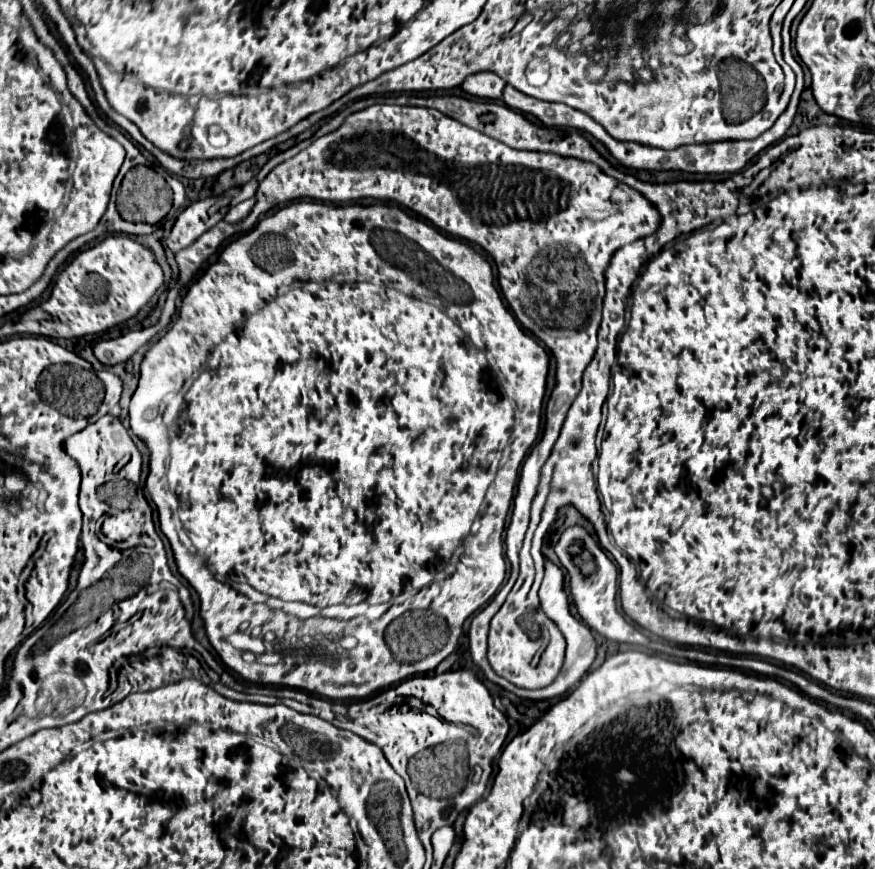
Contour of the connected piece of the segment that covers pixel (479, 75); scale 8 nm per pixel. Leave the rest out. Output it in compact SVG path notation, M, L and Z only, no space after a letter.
M476 72L476 74L468 74L468 78L464 80L462 88L474 96L480 98L490 98L490 100L498 100L502 98L502 88L504 88L504 80L498 78L498 74L492 72Z

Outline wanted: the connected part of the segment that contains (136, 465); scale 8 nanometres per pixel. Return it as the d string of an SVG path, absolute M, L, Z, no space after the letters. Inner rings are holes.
M102 416L98 422L86 426L82 432L74 434L66 442L68 454L80 464L82 478L108 478L106 482L112 482L114 478L114 468L126 458L125 479L138 485L140 483L142 458L138 452L136 442L128 434L128 430L122 426L122 422L116 416ZM90 458L90 460L88 460Z

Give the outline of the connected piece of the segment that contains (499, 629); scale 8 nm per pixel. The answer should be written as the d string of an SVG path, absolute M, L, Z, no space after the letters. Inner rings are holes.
M516 594L504 602L496 618L490 622L488 662L498 676L520 688L546 688L552 684L556 674L560 674L560 666L564 664L564 650L566 640L560 628L548 620L544 612L540 620L540 606L534 606L534 610L520 610L520 600ZM530 632L536 632L536 636Z

